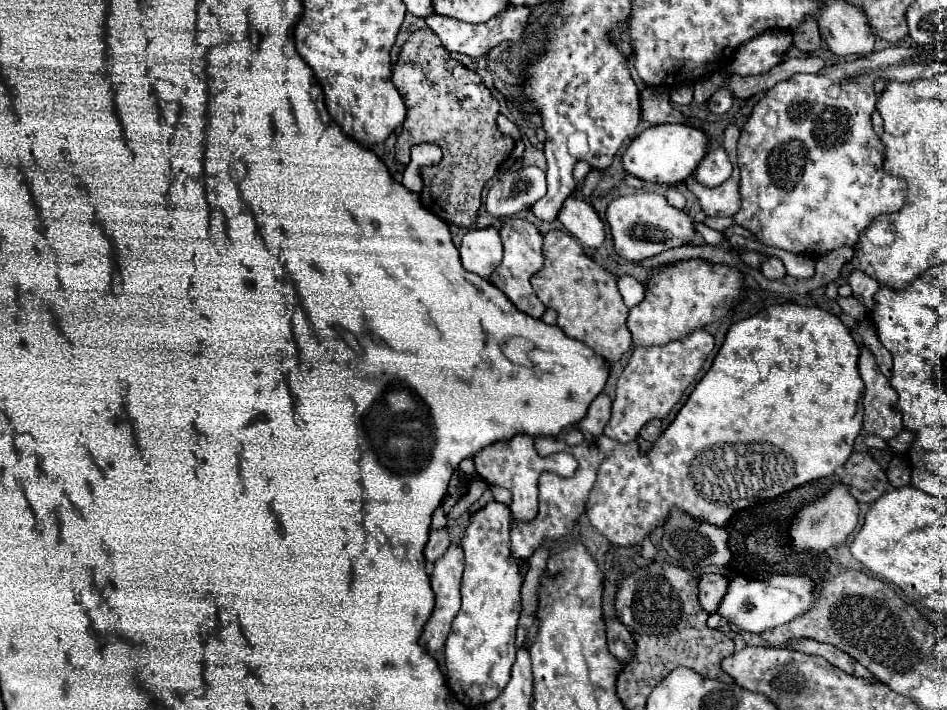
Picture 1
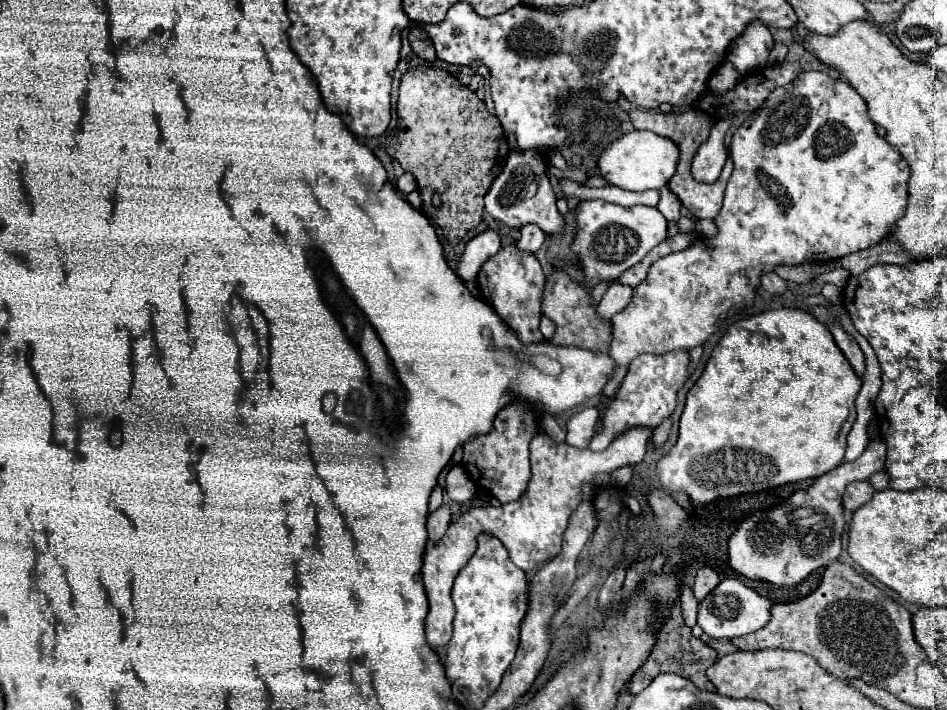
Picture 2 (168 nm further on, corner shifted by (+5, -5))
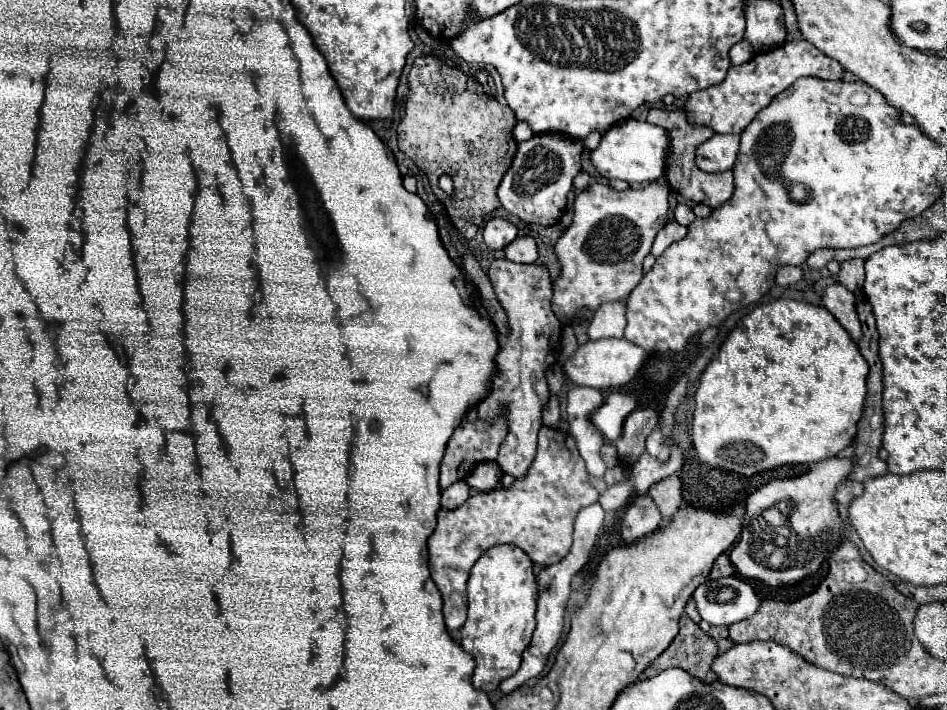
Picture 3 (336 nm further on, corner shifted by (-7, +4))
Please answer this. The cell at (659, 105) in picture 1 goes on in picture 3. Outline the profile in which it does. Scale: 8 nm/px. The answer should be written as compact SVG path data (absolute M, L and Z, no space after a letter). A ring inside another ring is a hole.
M650 109L648 123L666 129L666 133L670 137L670 153L666 157L666 181L670 183L672 191L684 195L686 199L692 199L694 203L704 203L708 207L718 207L718 205L726 203L732 197L732 189L734 189L732 171L704 173L694 163L694 151L696 151L696 147L700 143L708 141L714 135L714 131L710 127L694 127L694 125L690 125L686 121L686 113L682 109L678 109L678 111Z

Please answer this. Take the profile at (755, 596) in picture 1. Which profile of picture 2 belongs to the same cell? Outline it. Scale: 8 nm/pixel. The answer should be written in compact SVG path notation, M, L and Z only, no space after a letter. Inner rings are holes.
M726 578L720 582L718 588L714 588L704 602L698 606L698 624L702 630L712 638L740 638L746 634L752 634L760 628L764 628L770 622L770 610L772 600L766 596L760 596L756 590L744 586L736 578Z

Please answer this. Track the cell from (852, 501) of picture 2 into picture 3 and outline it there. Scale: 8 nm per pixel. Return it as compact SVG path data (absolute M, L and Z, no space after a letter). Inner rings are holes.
M844 481L838 489L836 489L836 495L834 495L834 499L838 501L838 503L842 503L842 505L850 505L850 501L854 499L854 497L858 497L862 493L862 483L854 483L854 481Z

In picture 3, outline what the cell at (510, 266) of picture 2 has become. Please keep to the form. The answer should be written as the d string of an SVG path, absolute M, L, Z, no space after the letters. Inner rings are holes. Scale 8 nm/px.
M496 259L490 263L488 267L488 279L494 287L496 299L500 301L506 317L508 317L508 329L510 333L506 335L506 341L502 341L502 335L498 333L498 353L494 357L494 375L490 379L490 393L488 397L484 397L478 403L478 417L480 419L492 419L494 415L498 415L502 411L500 405L508 405L508 419L510 419L510 431L504 439L504 443L500 445L500 453L498 453L498 465L502 467L504 473L520 477L528 471L528 465L534 459L536 453L536 435L542 427L542 407L548 401L550 389L546 383L546 371L556 363L558 353L560 353L560 321L554 317L552 313L552 305L550 305L550 293L552 293L552 281L548 277L546 267L542 265L514 265L506 259Z

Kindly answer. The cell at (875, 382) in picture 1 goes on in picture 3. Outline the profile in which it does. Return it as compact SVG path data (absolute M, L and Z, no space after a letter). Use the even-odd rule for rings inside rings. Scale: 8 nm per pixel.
M834 283L826 287L822 299L824 299L824 307L838 319L838 323L850 333L850 337L858 341L862 337L862 331L860 331L860 321L856 313L854 293L848 291L844 285Z

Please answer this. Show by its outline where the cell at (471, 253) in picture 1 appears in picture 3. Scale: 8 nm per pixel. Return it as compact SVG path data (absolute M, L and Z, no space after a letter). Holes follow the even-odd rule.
M490 219L484 225L484 243L490 249L504 249L508 243L512 243L518 235L518 227L506 219Z

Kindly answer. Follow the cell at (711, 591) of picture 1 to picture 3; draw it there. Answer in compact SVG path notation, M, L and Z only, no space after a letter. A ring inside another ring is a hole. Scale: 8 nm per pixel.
M722 553L716 561L714 561L714 567L712 567L712 573L710 573L710 579L720 579L720 577L726 577L726 575L734 575L734 565L730 561L730 557L726 553Z

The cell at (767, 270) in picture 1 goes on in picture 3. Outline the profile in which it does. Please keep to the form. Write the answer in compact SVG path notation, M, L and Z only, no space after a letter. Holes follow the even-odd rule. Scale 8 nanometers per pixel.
M784 265L776 271L776 283L778 285L792 285L802 279L802 269L794 265Z

